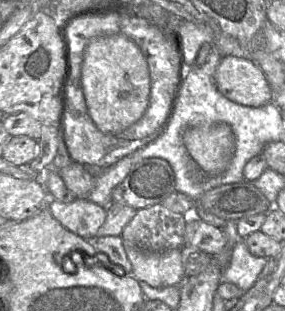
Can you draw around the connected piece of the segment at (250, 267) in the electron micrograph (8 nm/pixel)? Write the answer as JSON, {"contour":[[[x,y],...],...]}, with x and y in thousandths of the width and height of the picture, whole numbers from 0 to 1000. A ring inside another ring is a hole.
{"contour":[[[846,768],[818,801],[814,826],[782,871],[775,907],[814,910],[860,939],[895,913],[937,836],[930,826],[884,820],[860,772]]]}

